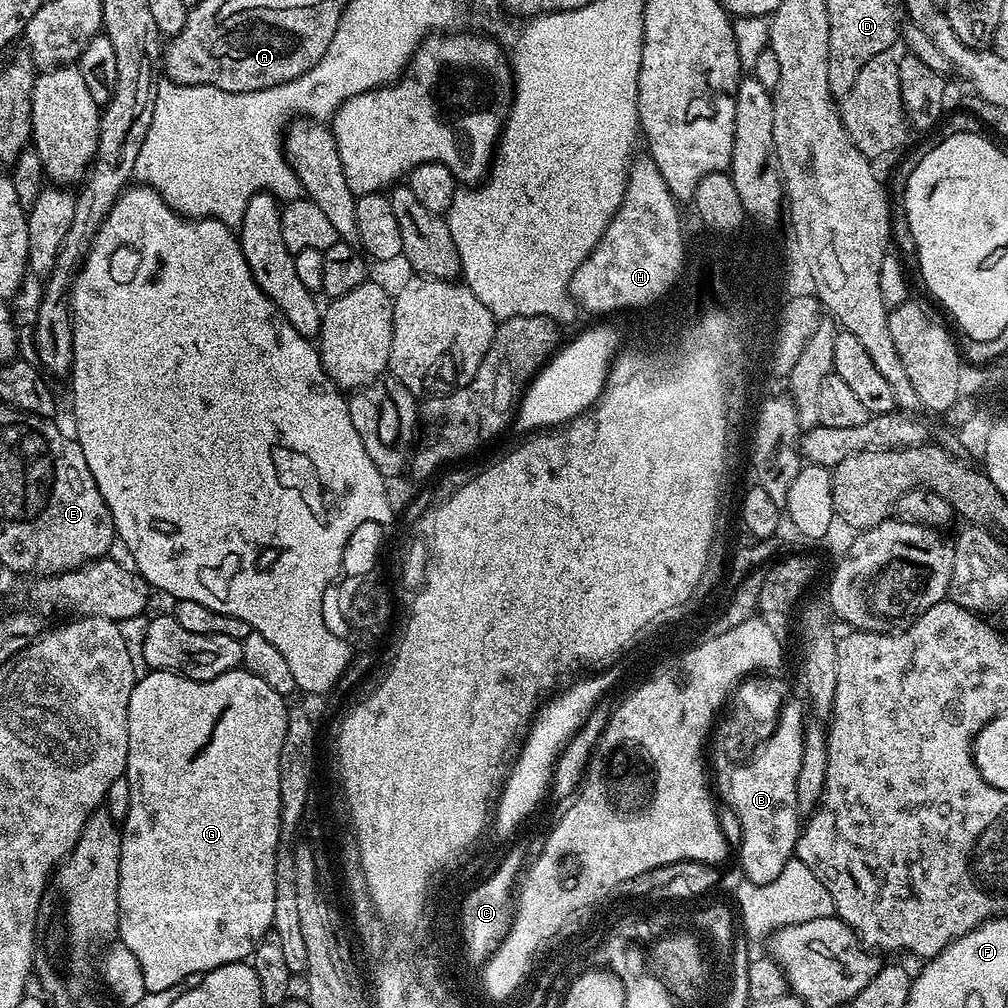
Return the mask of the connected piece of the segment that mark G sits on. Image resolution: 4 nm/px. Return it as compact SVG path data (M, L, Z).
M243 667L236 668L233 672L222 674L218 678L209 680L192 680L188 676L181 676L178 672L161 672L159 670L148 670L137 679L136 685L132 687L130 694L130 706L128 707L128 767L126 775L130 782L130 810L122 821L122 835L120 838L120 873L118 874L118 906L120 907L120 927L118 929L119 943L125 944L138 958L138 966L142 970L144 979L144 992L166 992L171 993L175 984L183 985L187 976L199 977L206 972L213 972L218 966L227 964L238 964L247 961L252 951L258 946L258 942L272 928L274 918L274 890L275 890L275 860L280 846L280 808L279 808L279 778L278 762L282 753L283 740L286 738L287 718L289 705L285 697L278 694L278 690L270 690L262 678L254 678L254 674L244 671Z

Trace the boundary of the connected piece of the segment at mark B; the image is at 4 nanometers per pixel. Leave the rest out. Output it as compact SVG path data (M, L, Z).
M792 699L785 703L780 710L778 730L775 731L772 744L761 753L761 758L752 768L745 768L744 772L732 776L730 808L736 811L736 820L740 823L740 868L744 871L743 879L754 884L774 882L774 878L782 874L782 866L793 859L796 839L802 831L802 813L796 806L806 719L806 708L801 704Z

